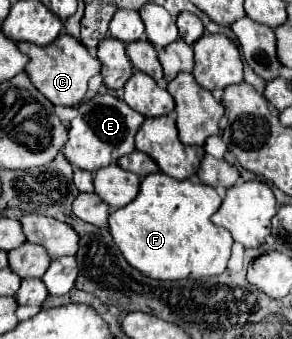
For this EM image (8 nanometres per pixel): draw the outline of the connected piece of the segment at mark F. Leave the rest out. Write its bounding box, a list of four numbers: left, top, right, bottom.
[109,173,233,281]

